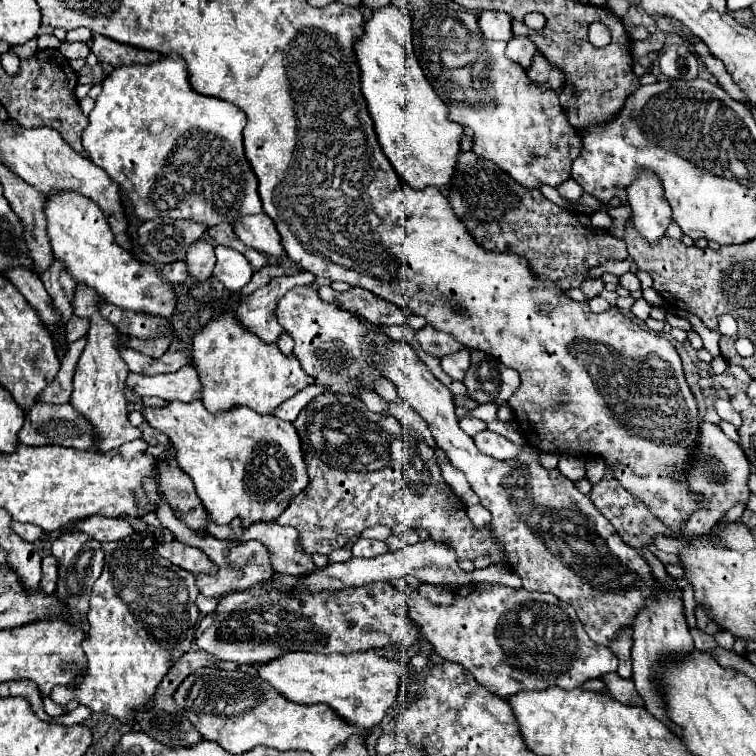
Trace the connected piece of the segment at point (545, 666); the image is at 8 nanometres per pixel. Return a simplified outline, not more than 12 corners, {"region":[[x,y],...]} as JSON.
{"region":[[466,584],[452,606],[406,586],[448,662],[508,700],[616,672],[570,604]]}

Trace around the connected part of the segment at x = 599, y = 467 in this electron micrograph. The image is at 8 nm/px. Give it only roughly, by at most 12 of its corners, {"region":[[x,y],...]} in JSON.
{"region":[[601,457],[587,460],[586,477],[592,484],[603,478],[606,464]]}

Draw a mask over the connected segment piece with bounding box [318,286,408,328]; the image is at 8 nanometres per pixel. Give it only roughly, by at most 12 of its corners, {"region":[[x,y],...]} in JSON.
{"region":[[364,288],[334,292],[320,298],[356,312],[374,326],[404,324],[408,312],[380,300]]}

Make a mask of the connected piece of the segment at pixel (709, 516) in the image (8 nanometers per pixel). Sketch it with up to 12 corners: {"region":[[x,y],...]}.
{"region":[[702,422],[686,482],[704,496],[686,534],[706,534],[750,496],[750,464]]}

